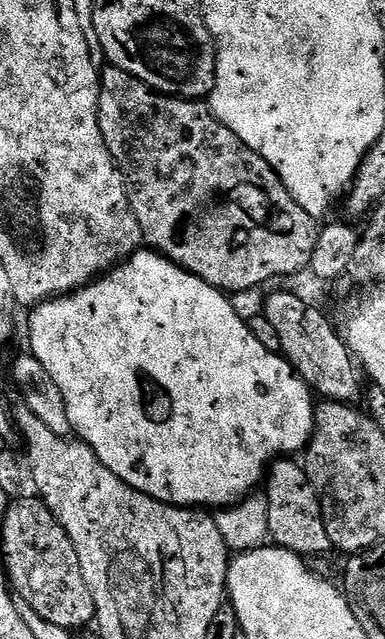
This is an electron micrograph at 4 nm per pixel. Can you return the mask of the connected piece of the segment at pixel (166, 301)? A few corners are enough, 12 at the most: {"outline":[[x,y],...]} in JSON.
{"outline":[[144,247],[31,310],[75,436],[167,505],[307,450],[312,386]]}

